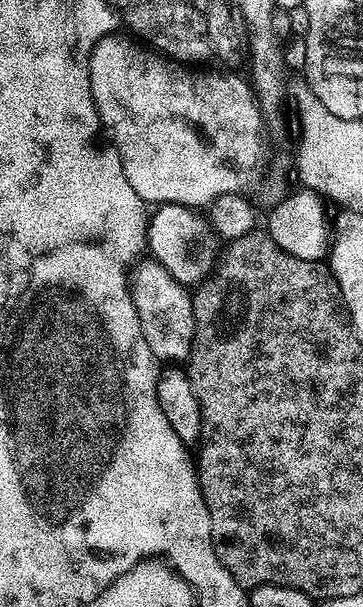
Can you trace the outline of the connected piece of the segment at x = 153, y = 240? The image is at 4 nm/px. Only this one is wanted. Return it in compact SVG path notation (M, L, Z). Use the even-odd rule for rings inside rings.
M162 203L151 212L148 220L147 250L151 258L169 271L170 277L183 285L199 285L215 271L222 255L222 240L203 214L191 207L183 207L181 203Z

